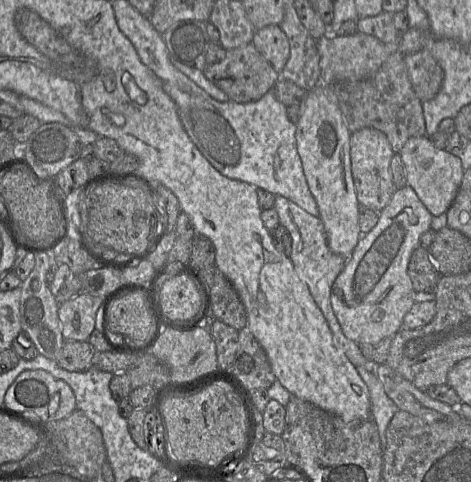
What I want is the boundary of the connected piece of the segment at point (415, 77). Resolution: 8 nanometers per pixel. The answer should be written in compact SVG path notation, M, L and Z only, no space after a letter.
M427 50L404 55L409 80L418 99L423 103L433 99L441 89L444 71Z

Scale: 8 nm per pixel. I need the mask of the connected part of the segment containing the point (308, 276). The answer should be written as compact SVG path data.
M280 195L275 196L274 208L278 213L280 224L287 228L292 237L292 254L289 258L297 275L308 286L313 299L322 311L332 332L335 344L355 367L364 366L367 370L377 371L378 365L373 361L368 361L362 355L357 343L343 334L331 305L332 285L345 267L348 259L334 253L329 248L324 224L319 216L309 214L291 200Z

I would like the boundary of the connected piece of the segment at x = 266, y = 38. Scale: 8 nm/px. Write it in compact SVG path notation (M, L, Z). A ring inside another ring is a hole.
M268 25L255 30L253 46L279 74L290 57L290 44L279 25Z

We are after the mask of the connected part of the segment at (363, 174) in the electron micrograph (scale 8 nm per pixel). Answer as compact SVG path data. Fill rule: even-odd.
M363 128L351 134L350 160L358 202L361 206L381 212L397 190L391 174L394 155L387 136L375 128Z

